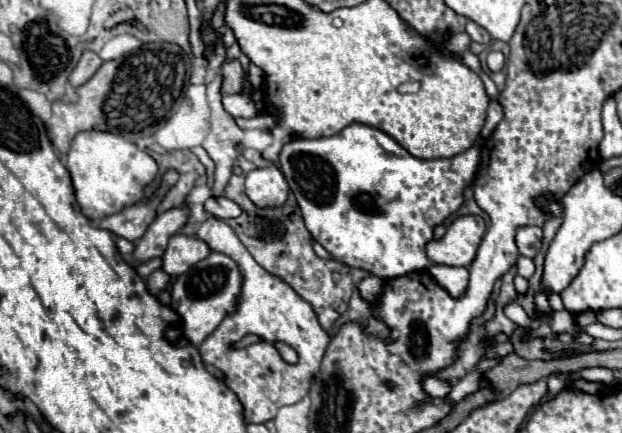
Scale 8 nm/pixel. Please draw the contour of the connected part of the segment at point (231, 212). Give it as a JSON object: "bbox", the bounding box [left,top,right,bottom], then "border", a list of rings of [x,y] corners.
{"bbox":[204,196,242,218],"border":[[[210,196],[206,202],[204,202],[204,210],[216,218],[236,218],[242,214],[240,206],[232,200],[228,200],[226,196],[220,196],[220,198],[214,198]]]}

